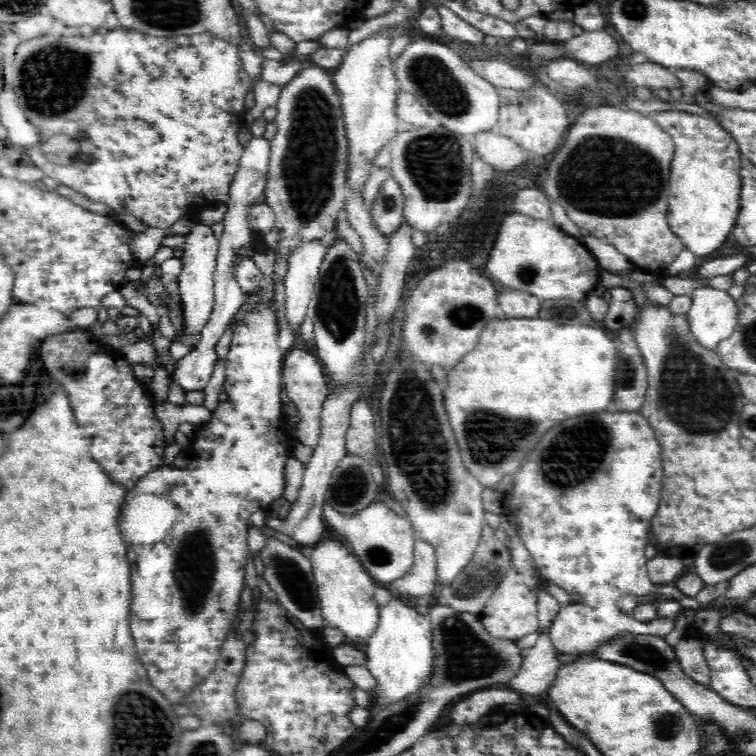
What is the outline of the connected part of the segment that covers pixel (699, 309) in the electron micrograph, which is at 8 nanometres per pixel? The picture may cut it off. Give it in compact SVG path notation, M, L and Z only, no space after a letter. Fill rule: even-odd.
M699 287L692 291L692 304L686 313L689 320L690 333L698 339L704 348L715 349L725 338L728 338L738 326L739 310L737 300L730 296L726 289Z

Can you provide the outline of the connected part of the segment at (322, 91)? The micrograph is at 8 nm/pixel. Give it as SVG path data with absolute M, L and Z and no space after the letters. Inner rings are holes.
M310 62L310 66L303 69L296 77L292 78L290 82L284 84L280 96L278 96L278 102L276 102L275 107L277 108L276 118L274 123L276 123L276 134L274 138L270 141L270 164L268 164L268 180L266 180L266 188L264 188L263 195L265 196L264 203L268 204L275 213L274 227L280 231L280 242L278 242L278 248L275 249L276 261L280 260L282 257L287 257L287 262L291 252L294 247L299 242L311 241L314 239L321 239L325 234L329 232L334 232L335 226L337 225L338 211L342 210L345 205L345 201L348 196L348 188L346 188L346 176L349 172L349 140L346 138L345 120L343 119L343 112L341 109L341 100L335 85L333 84L333 79L330 74L326 72L326 69L322 69Z

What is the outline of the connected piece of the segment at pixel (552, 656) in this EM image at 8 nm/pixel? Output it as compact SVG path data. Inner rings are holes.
M539 634L533 647L522 650L522 667L518 675L504 688L511 689L525 698L546 696L550 685L556 680L558 669L562 666L557 658L549 634Z

